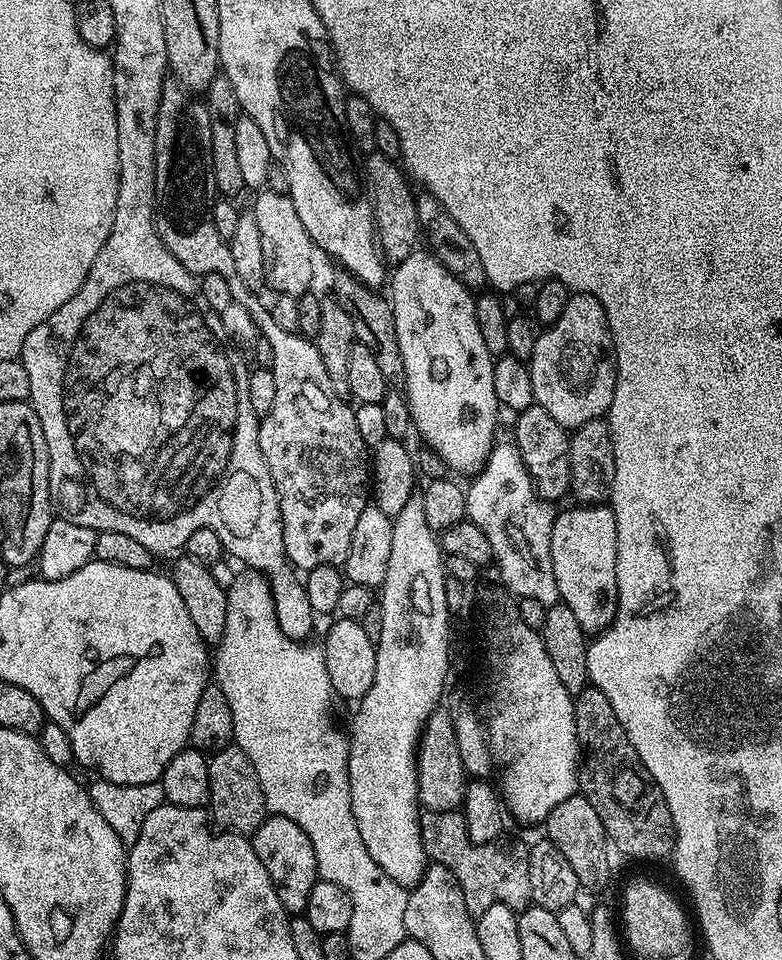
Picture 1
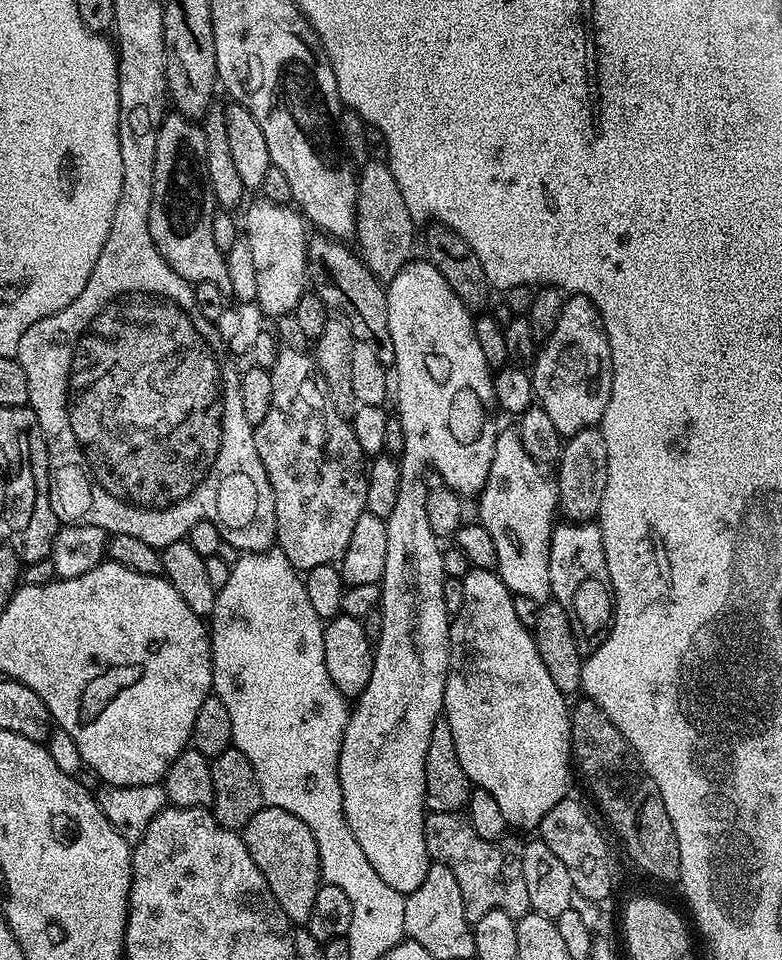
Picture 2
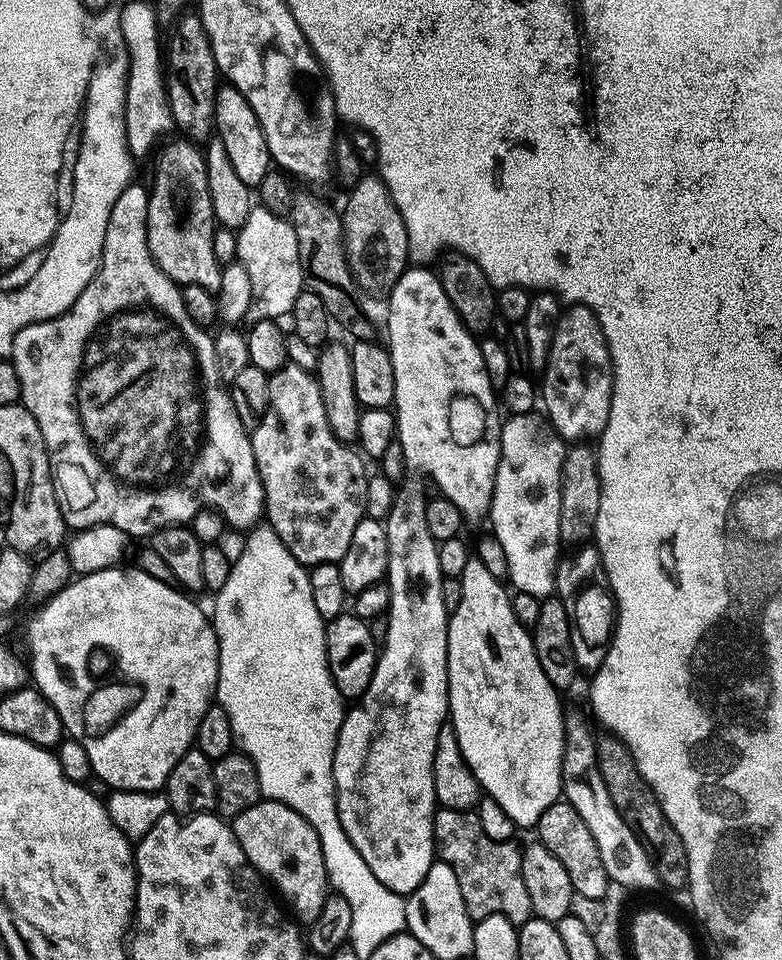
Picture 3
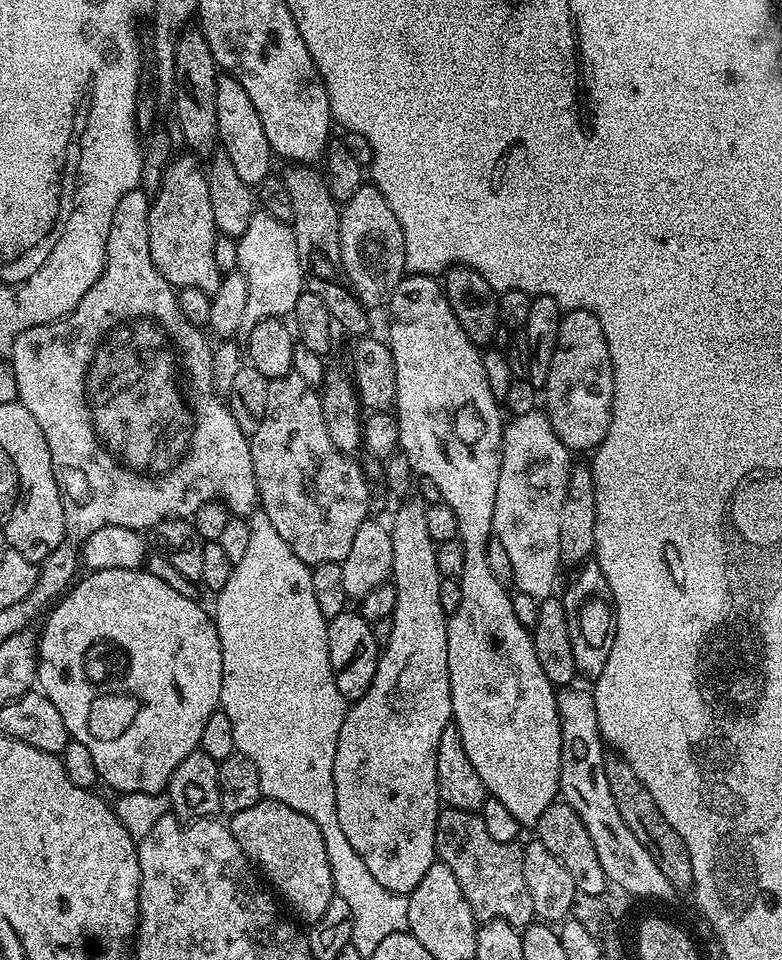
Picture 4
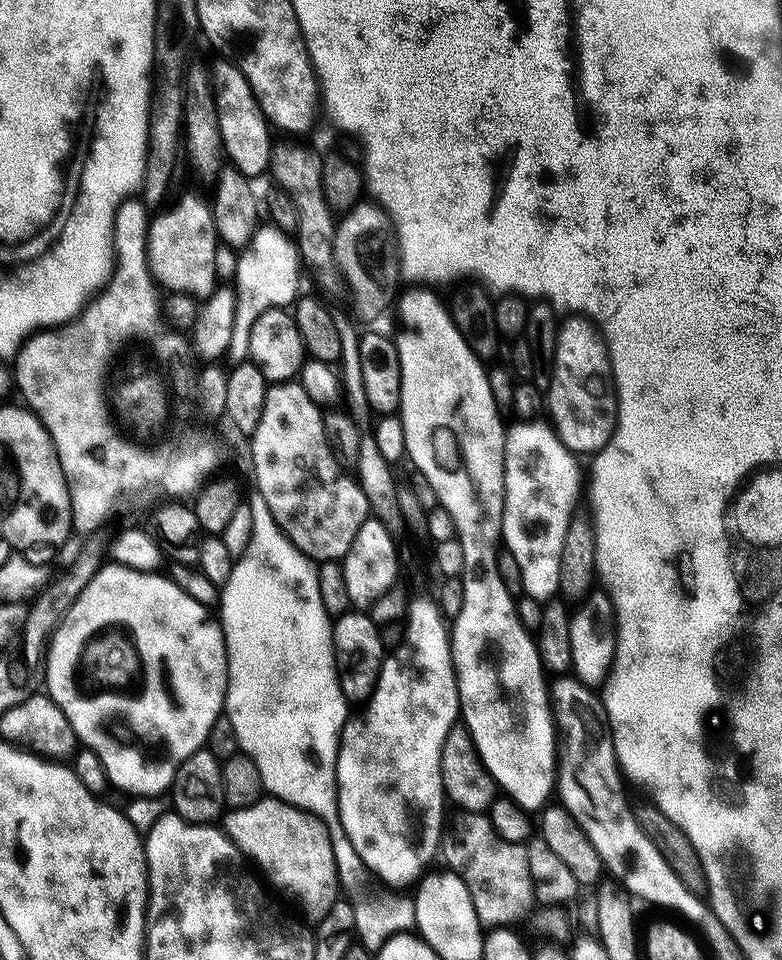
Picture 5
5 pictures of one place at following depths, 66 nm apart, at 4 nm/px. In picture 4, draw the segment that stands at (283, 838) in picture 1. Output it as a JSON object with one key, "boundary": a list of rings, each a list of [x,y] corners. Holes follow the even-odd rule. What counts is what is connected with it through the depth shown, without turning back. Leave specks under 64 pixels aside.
{"boundary":[[[262,798],[254,806],[250,806],[250,810],[231,813],[230,827],[234,838],[239,842],[241,850],[248,856],[249,861],[263,873],[266,880],[268,875],[267,883],[277,893],[280,891],[292,903],[293,910],[305,920],[305,925],[316,924],[334,897],[336,887],[330,870],[330,858],[326,854],[326,842],[322,838],[322,830],[318,830],[315,822],[306,818],[306,814],[282,802]]]}

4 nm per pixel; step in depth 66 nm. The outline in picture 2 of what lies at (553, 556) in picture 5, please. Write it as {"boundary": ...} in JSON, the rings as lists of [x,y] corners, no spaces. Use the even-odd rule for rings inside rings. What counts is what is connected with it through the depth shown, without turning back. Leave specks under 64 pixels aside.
{"boundary":[[[501,431],[496,437],[494,458],[486,486],[478,497],[480,503],[479,523],[490,530],[494,546],[498,546],[496,568],[500,581],[513,595],[546,602],[552,593],[549,578],[549,552],[552,530],[556,525],[559,496],[555,481],[543,473],[543,467],[522,446],[519,431]]]}

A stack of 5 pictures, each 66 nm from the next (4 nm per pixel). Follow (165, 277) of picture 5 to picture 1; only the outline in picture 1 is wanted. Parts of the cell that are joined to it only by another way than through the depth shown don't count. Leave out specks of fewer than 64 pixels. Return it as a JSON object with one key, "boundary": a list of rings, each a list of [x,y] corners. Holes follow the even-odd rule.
{"boundary":[[[178,82],[165,83],[158,106],[158,126],[156,127],[156,229],[170,254],[186,266],[192,275],[203,278],[208,274],[220,274],[230,286],[234,298],[245,295],[246,289],[238,270],[234,266],[234,254],[230,254],[228,241],[214,230],[212,207],[216,205],[218,193],[212,177],[212,155],[210,154],[210,114],[203,99],[197,98]]]}

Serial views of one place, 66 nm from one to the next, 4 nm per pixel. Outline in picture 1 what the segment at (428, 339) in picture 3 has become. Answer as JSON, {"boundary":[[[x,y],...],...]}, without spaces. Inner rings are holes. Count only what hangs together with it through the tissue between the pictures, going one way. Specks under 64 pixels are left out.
{"boundary":[[[417,250],[410,253],[401,264],[395,265],[390,272],[390,288],[392,284],[392,296],[390,303],[394,314],[394,330],[398,334],[398,348],[402,350],[402,364],[404,374],[402,377],[402,391],[407,397],[409,412],[412,415],[412,426],[415,435],[424,439],[427,447],[433,448],[445,460],[447,467],[453,473],[468,472],[475,474],[484,468],[484,462],[488,459],[494,447],[496,436],[496,412],[498,405],[494,394],[494,357],[490,350],[486,350],[486,342],[482,342],[482,333],[478,330],[478,318],[476,317],[476,296],[462,283],[450,270],[433,256],[428,250]]]}

